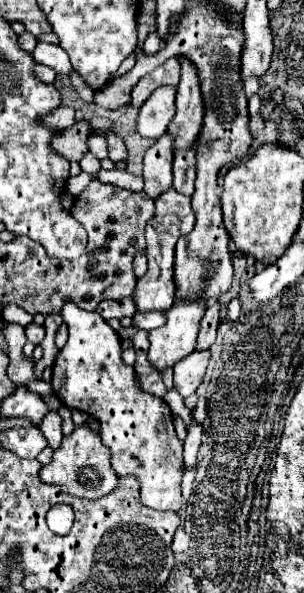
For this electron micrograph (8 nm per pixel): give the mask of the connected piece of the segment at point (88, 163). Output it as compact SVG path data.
M86 153L78 163L80 163L82 171L86 171L86 173L92 173L94 175L94 173L100 171L100 161L92 153Z

